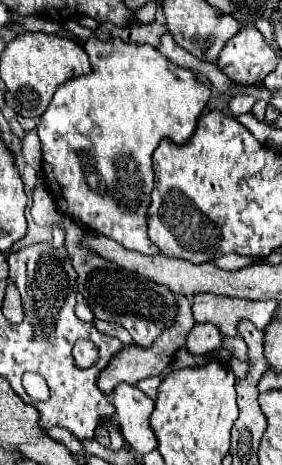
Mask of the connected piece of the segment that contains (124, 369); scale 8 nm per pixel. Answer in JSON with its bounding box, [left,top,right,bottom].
[99,296,195,394]

